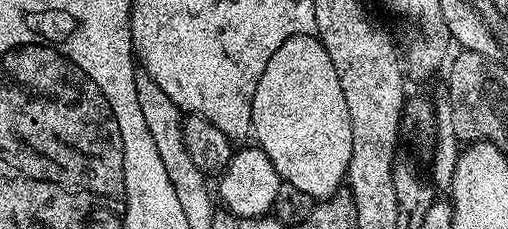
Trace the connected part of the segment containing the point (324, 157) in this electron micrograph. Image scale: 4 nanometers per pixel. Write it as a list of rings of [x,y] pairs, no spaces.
[[[315,34],[295,35],[282,41],[282,45],[278,45],[278,53],[266,61],[266,69],[262,69],[252,102],[251,134],[255,146],[264,150],[283,182],[294,185],[295,189],[309,194],[315,201],[329,199],[341,190],[348,173],[352,144],[350,109],[346,109],[346,97],[342,93],[334,61],[330,61],[330,53],[326,53]]]

